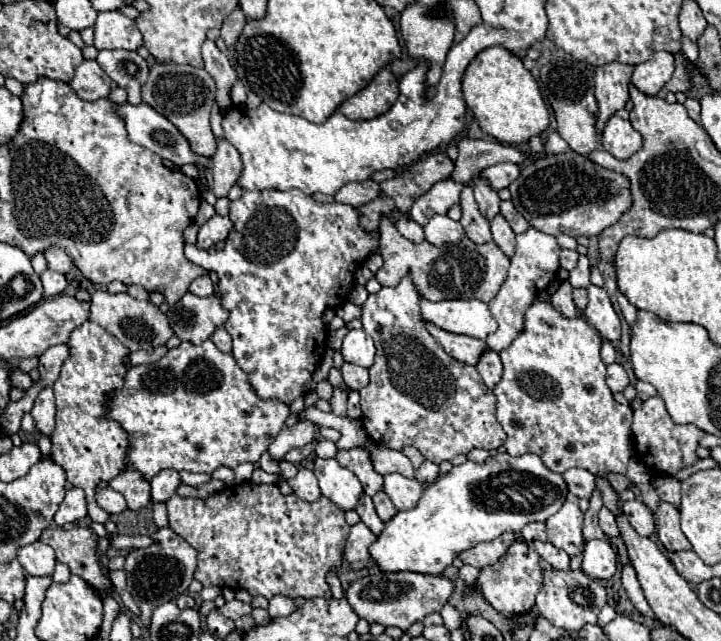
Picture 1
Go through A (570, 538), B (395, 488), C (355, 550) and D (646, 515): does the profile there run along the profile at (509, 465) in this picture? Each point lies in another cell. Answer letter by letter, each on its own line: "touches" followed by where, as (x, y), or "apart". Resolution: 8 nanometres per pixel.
A: touches (558, 510)
B: touches (416, 504)
C: touches (368, 551)
D: apart

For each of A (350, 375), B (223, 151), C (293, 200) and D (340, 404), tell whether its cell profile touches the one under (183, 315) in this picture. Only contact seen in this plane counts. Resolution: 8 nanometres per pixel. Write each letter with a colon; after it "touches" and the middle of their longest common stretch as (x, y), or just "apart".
A: apart
B: apart
C: touches (223, 306)
D: apart

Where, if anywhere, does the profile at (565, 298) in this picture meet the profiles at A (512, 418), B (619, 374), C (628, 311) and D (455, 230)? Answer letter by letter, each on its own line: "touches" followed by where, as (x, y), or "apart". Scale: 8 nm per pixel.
A: touches (560, 311)
B: apart
C: apart
D: apart

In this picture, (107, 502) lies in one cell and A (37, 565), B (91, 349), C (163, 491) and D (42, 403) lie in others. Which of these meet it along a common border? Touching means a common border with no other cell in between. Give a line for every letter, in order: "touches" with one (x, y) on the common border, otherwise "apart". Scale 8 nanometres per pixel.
A: apart
B: touches (98, 503)
C: apart
D: apart

